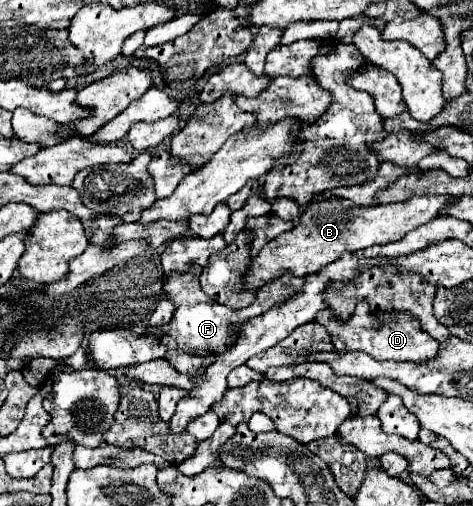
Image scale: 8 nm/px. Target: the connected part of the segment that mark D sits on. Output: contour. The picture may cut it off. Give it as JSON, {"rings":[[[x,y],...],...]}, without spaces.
{"rings":[[[360,301],[356,305],[356,309],[348,321],[336,319],[334,311],[326,309],[314,317],[314,323],[320,323],[326,327],[326,331],[332,337],[332,345],[338,353],[342,353],[342,351],[364,351],[364,353],[372,355],[374,359],[380,359],[380,361],[414,361],[414,363],[420,363],[424,359],[432,359],[432,355],[436,355],[436,351],[438,351],[438,341],[432,339],[420,327],[420,321],[414,315],[398,313],[374,329],[374,315],[366,309],[366,301]]]}

